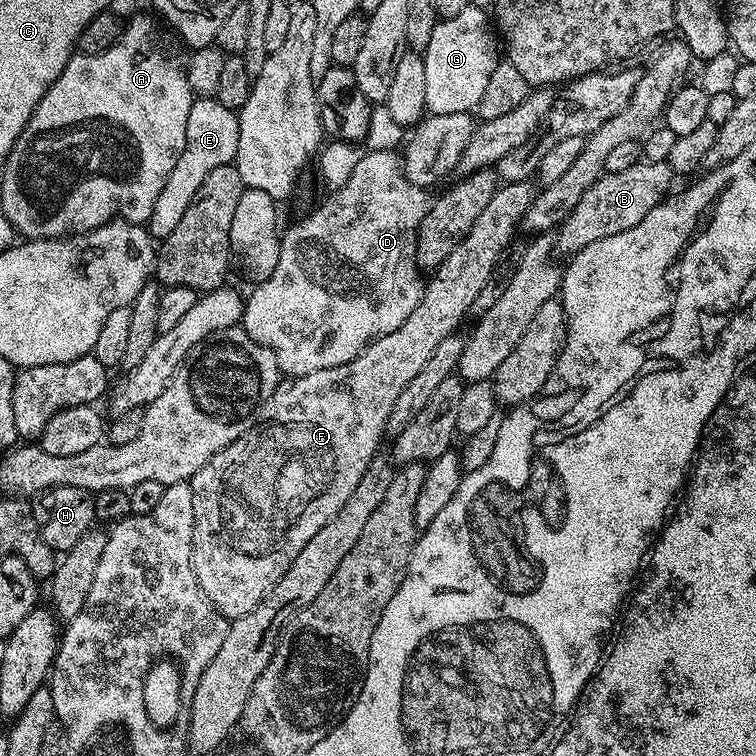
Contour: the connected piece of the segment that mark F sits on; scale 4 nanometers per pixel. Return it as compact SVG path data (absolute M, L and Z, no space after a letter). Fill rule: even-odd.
M522 180L513 184L501 183L497 187L490 202L483 208L482 215L475 220L474 226L470 226L470 234L466 234L466 238L462 238L462 242L458 242L458 246L454 246L454 250L450 250L448 257L434 269L433 276L436 277L427 281L424 296L418 302L414 314L410 314L410 318L406 318L406 322L402 322L402 326L398 326L398 330L385 336L379 336L377 340L367 344L353 360L342 366L314 370L314 374L305 376L281 379L280 385L268 399L267 412L263 419L256 423L249 432L242 434L242 438L230 442L230 446L226 446L218 454L214 454L214 458L210 458L210 462L206 462L206 466L202 466L202 470L198 470L198 474L192 476L190 483L194 494L194 542L192 543L194 574L198 578L200 589L208 596L208 601L223 616L228 617L229 621L242 618L242 614L250 614L250 610L254 610L254 606L258 606L258 602L262 602L262 598L266 598L266 594L272 589L274 582L278 582L278 578L282 578L282 574L286 574L286 570L290 570L290 566L294 562L294 558L298 558L302 546L306 546L306 542L310 542L310 538L314 538L314 534L318 534L318 530L322 530L322 526L326 526L326 522L330 522L330 518L334 518L334 514L338 514L338 510L342 510L342 502L346 502L346 498L350 498L354 486L358 486L362 474L366 474L370 462L381 451L380 439L385 439L388 419L394 410L394 402L398 402L398 394L402 394L402 390L406 390L406 386L410 386L414 374L418 374L418 370L422 370L422 366L429 360L430 354L434 354L438 342L442 342L442 338L453 335L459 329L456 327L463 322L464 315L466 317L469 315L474 298L478 298L482 286L486 286L486 282L490 282L496 265L501 263L503 256L500 255L507 250L516 228L518 232L526 210L530 210L530 202L536 196L537 189L531 188L531 186L529 181Z

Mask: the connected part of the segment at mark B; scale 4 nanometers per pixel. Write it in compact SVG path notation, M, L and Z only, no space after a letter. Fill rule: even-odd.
M641 162L630 166L630 170L605 172L582 194L578 206L570 210L570 214L561 222L554 236L554 248L557 253L575 254L590 246L590 242L598 242L598 238L606 238L610 234L618 234L622 230L630 230L630 226L638 226L650 210L669 195L674 173L666 162Z

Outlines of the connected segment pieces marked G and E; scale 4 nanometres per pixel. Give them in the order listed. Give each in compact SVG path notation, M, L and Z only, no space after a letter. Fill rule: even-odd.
M473 7L437 19L434 34L430 34L430 46L426 46L422 55L426 66L426 109L434 115L475 110L490 74L494 74L494 66L502 59L489 13Z
M196 98L190 106L190 118L186 122L186 150L182 150L182 158L174 165L170 178L166 178L166 186L154 202L154 210L150 210L150 218L146 222L148 233L153 241L165 240L182 222L182 214L186 214L190 202L194 202L194 194L198 194L205 180L217 166L233 163L238 150L238 126L240 117L233 109L222 106L215 98Z

